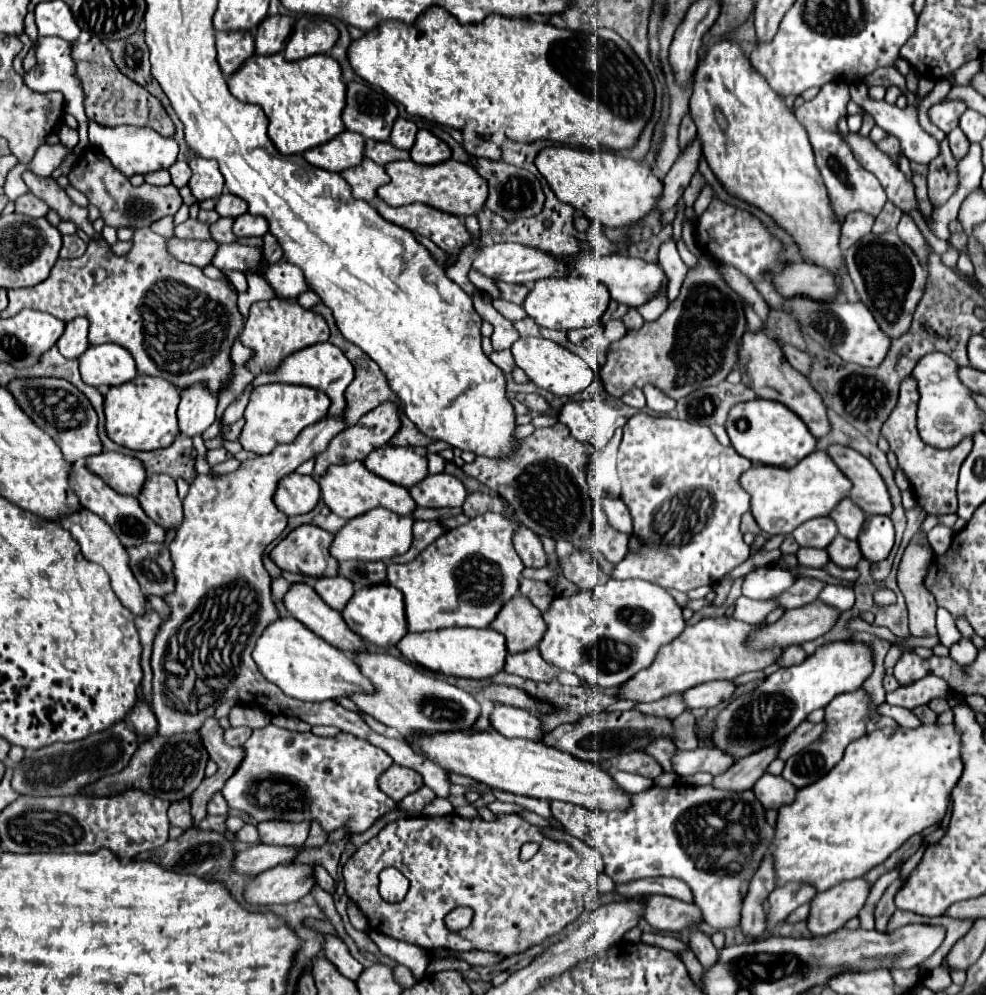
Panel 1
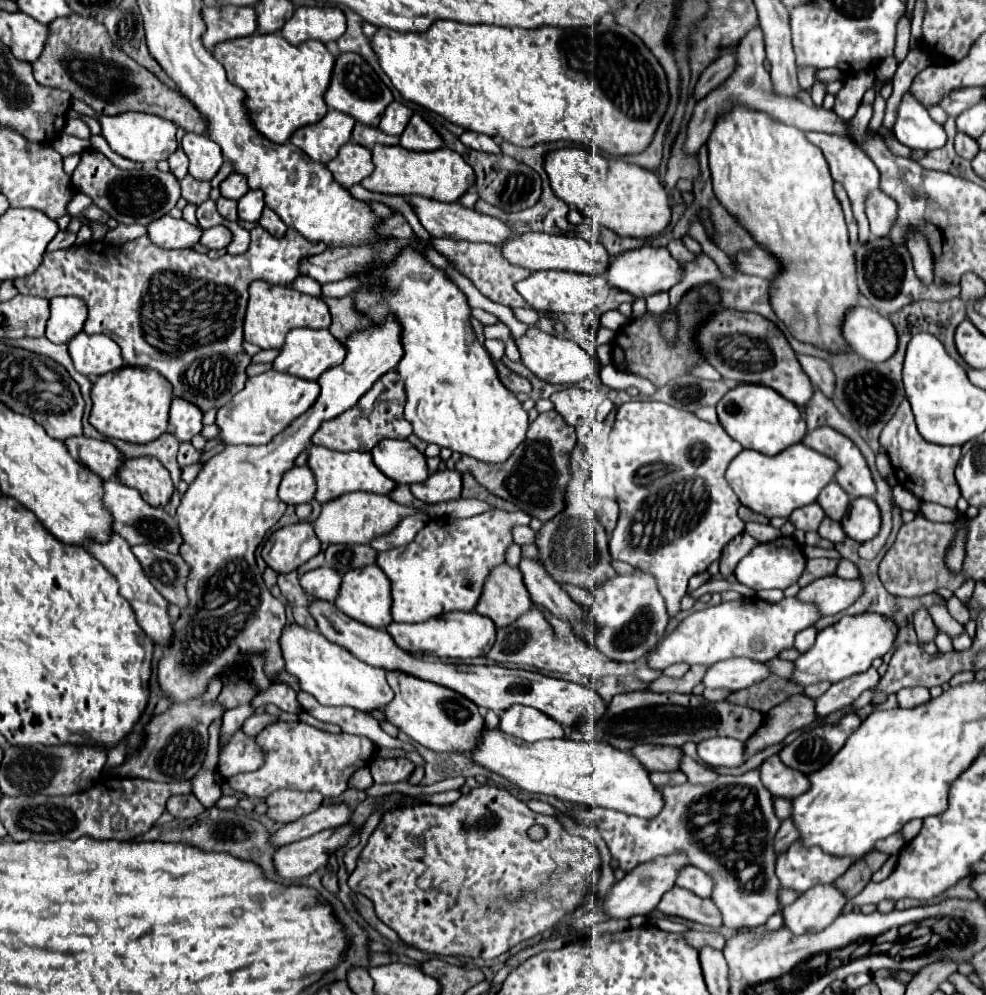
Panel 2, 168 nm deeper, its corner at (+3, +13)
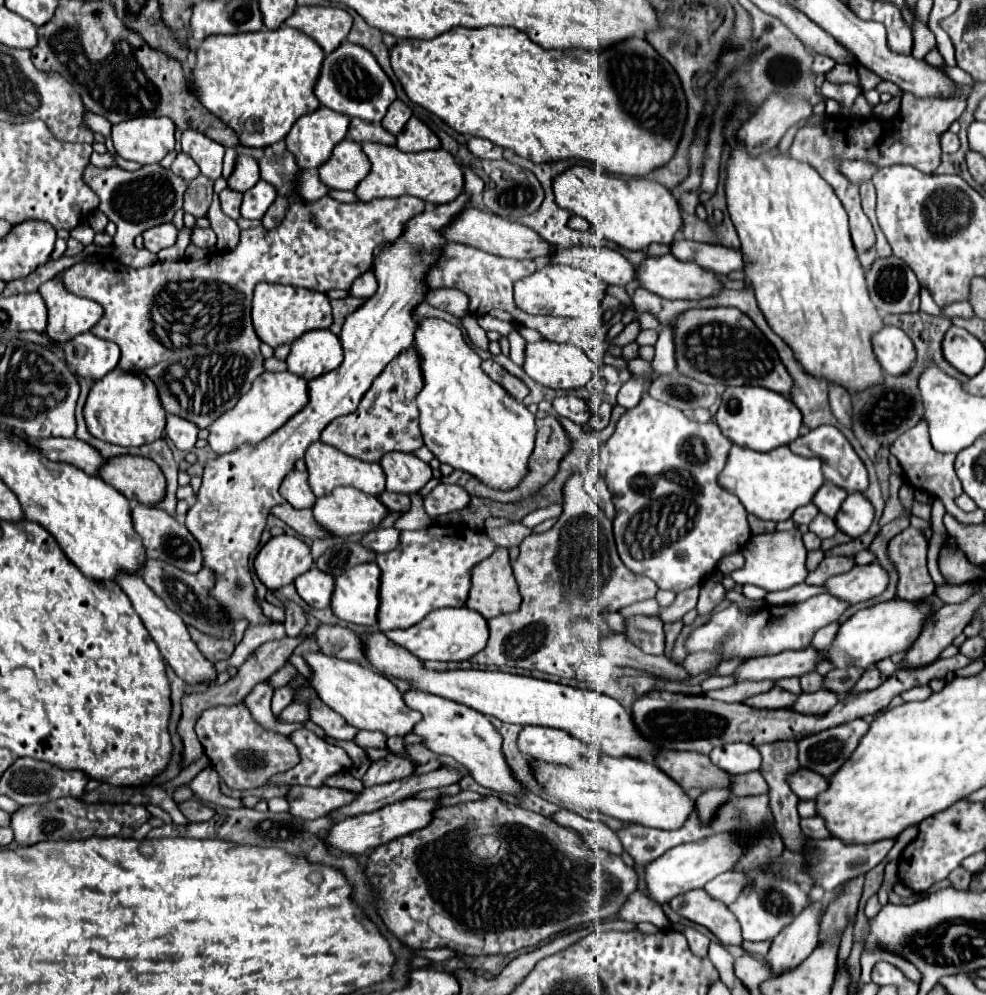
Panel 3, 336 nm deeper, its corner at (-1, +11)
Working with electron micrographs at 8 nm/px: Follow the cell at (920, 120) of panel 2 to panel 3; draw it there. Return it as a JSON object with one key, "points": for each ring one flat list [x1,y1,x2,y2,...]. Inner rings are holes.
{"points":[[948,130,946,134,942,134,942,150,944,150,946,154,956,152,958,148,960,148,960,140,956,138,956,134,952,134,950,130]]}

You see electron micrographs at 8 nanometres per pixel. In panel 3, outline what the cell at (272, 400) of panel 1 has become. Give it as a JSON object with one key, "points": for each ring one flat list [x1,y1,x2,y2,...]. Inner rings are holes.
{"points":[[262,372,252,388,238,400,238,404,224,412,208,430,208,446,216,454,228,454,236,450,242,442,258,444,284,426,296,412,300,412,308,404,308,384,304,378,292,372]]}

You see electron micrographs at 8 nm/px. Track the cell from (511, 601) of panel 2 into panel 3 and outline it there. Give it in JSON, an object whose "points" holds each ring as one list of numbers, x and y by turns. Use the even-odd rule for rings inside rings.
{"points":[[496,548,492,556,488,556,486,560,478,562,472,572,470,572,470,594,466,600,466,606,470,610,480,612,484,618,494,618,498,614,506,614,506,612,516,612,522,598,518,594,518,586,514,580,514,572,510,566,510,558,508,558,508,550,506,548]]}

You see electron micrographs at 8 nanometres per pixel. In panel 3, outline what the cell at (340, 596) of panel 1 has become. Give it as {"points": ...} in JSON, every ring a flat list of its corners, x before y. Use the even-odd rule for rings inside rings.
{"points":[[310,568,302,576,294,580,294,586,300,594,300,598,312,606,312,608,328,608,330,596,334,590,334,578,330,574,324,574,322,570]]}

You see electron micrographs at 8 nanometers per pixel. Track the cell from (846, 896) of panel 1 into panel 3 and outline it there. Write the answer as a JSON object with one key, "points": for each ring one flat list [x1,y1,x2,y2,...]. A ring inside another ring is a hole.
{"points":[[814,902,772,940,772,946,766,954,766,962,770,964,774,974,784,974,788,970,798,968,818,946,820,908,822,904]]}

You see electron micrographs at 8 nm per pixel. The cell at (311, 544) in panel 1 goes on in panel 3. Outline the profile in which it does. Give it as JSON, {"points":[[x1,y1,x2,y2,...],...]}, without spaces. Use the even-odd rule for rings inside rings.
{"points":[[296,536,270,538,254,558,254,570,268,590,292,584,296,576,312,568,310,548]]}

